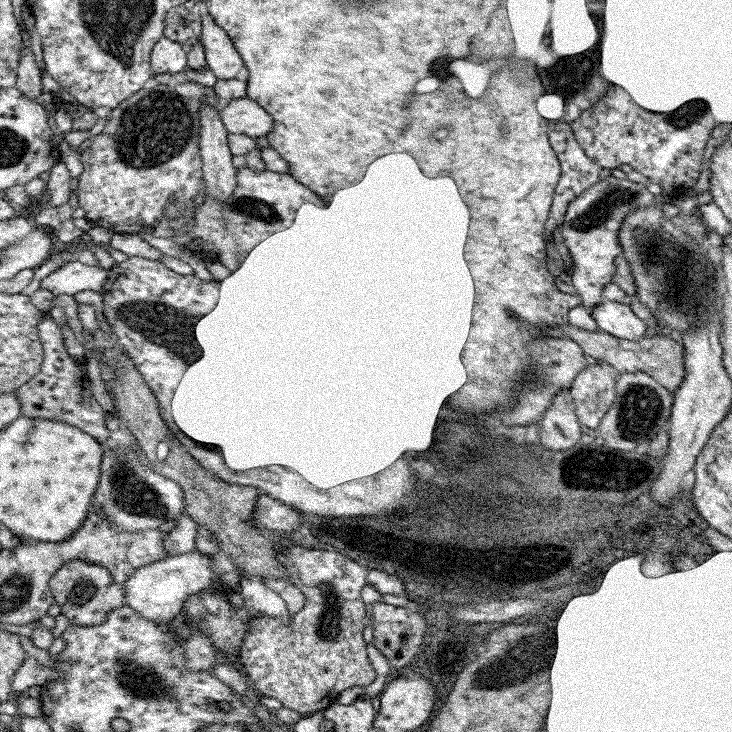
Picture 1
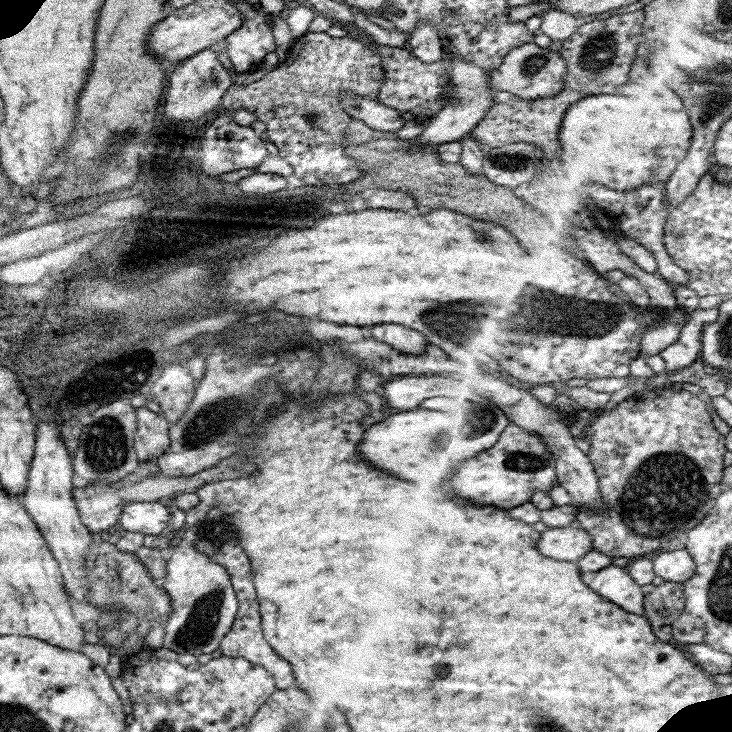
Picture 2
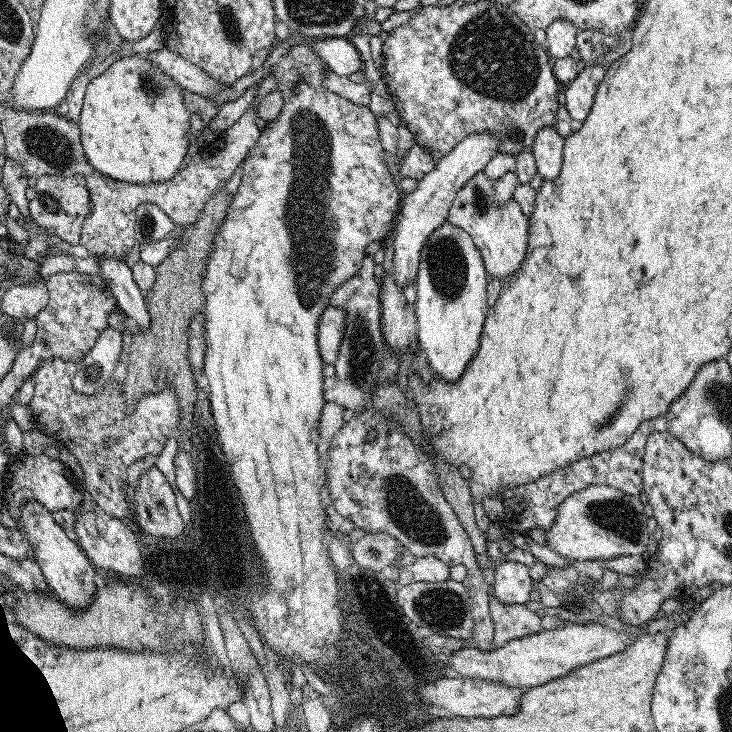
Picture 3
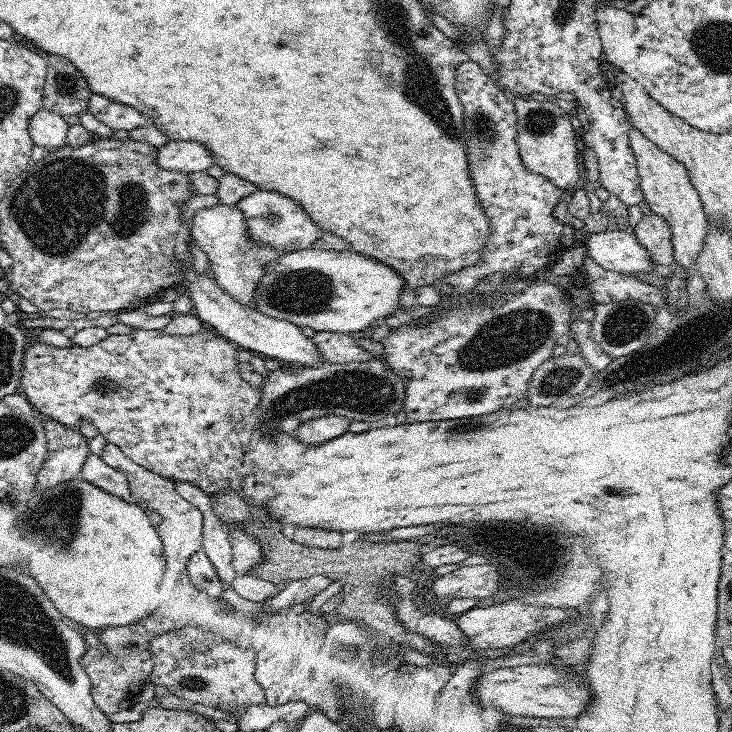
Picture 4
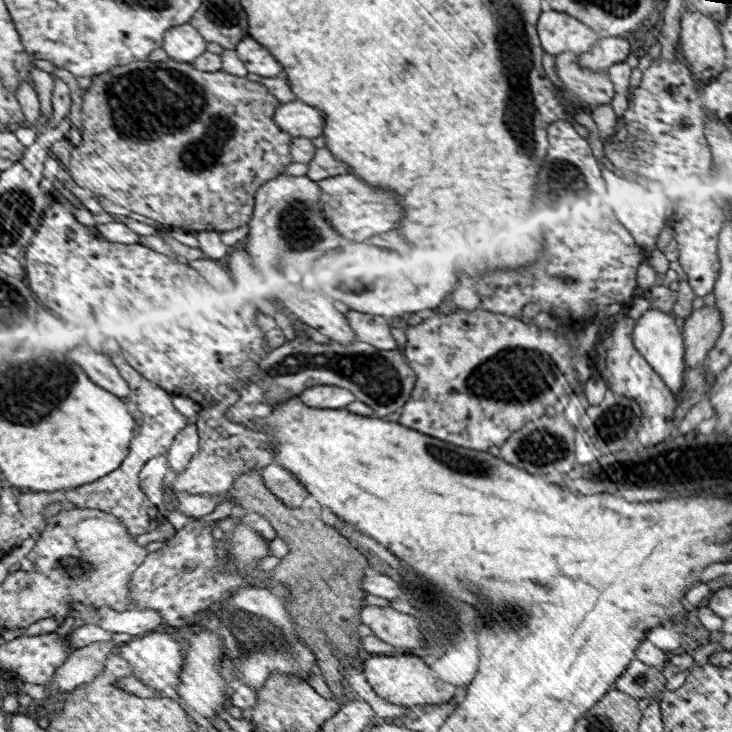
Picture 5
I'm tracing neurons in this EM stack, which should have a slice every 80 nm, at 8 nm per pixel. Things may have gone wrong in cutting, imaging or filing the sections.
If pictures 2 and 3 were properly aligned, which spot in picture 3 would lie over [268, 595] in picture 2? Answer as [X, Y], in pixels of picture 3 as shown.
[578, 454]

